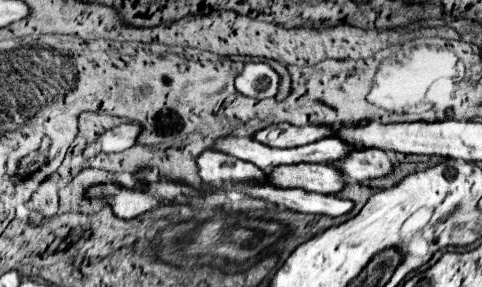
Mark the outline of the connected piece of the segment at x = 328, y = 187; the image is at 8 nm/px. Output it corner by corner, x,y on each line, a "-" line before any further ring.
331,164
277,166
269,174
269,182
279,188
303,188
319,194
337,194
347,186
343,174

